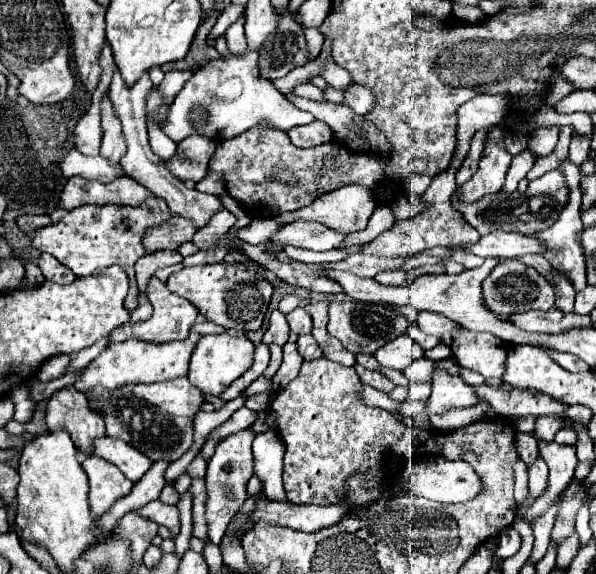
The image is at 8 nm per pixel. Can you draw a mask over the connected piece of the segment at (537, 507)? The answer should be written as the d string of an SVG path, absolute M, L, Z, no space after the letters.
M552 441L548 445L538 443L538 447L540 447L542 459L548 465L548 485L546 485L544 493L538 495L532 501L532 505L528 507L528 511L524 515L528 523L532 523L542 513L546 513L558 501L558 497L568 485L568 481L574 477L576 463L578 463L576 449L570 445L558 445Z

